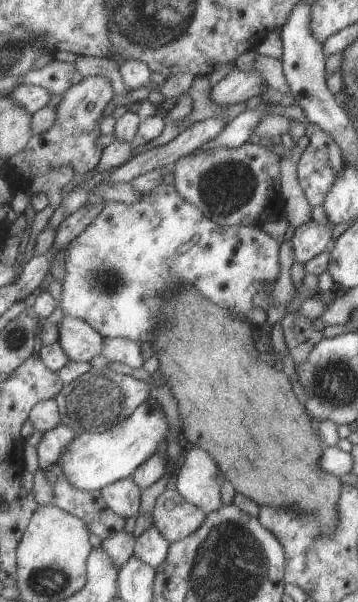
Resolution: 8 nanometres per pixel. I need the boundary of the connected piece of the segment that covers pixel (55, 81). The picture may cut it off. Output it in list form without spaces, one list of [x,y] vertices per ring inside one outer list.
[[[53,60],[43,68],[23,75],[20,82],[23,85],[34,84],[44,86],[48,92],[52,92],[52,95],[65,95],[80,80],[84,80],[84,76],[76,70],[76,66],[73,63],[67,64],[66,62]]]

